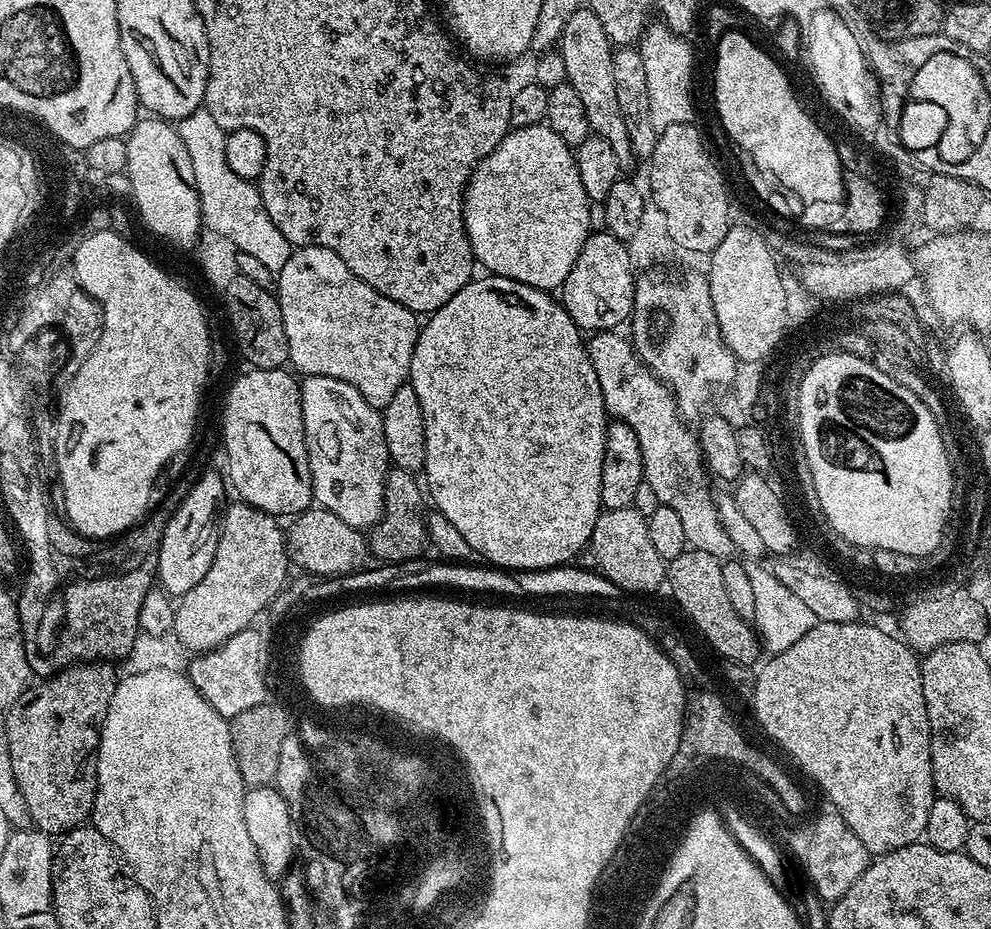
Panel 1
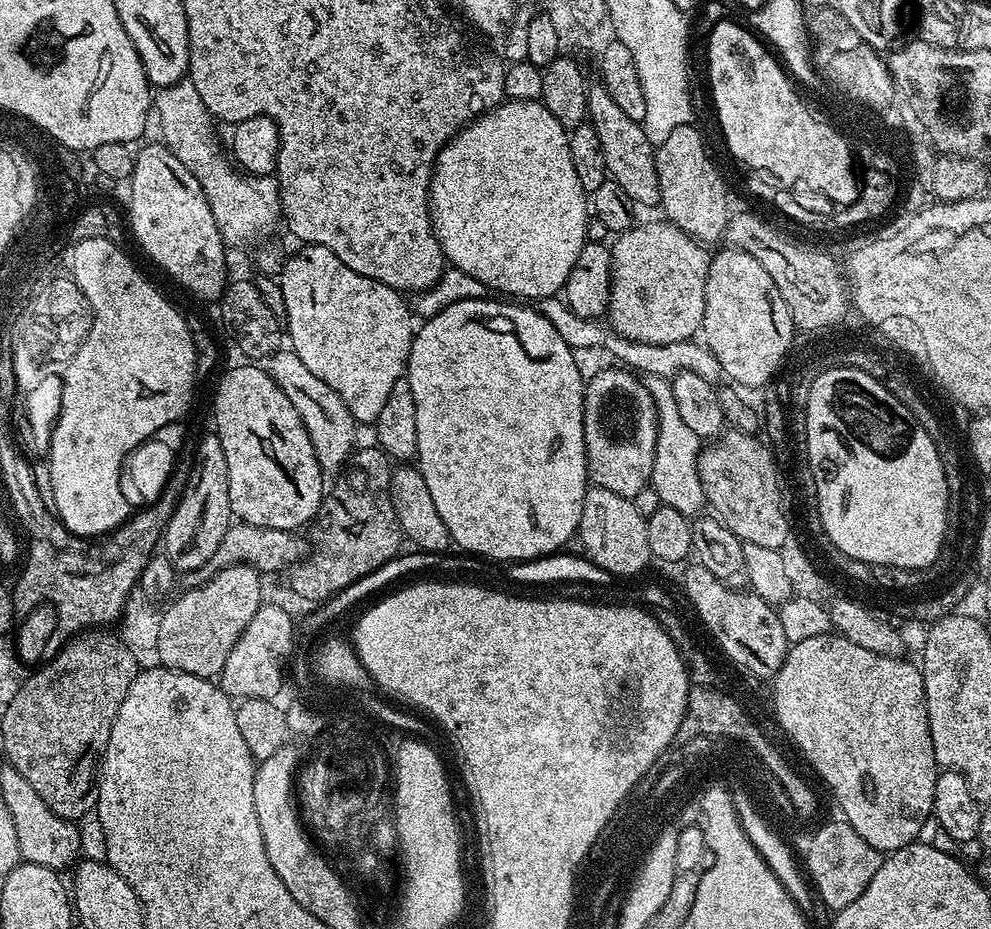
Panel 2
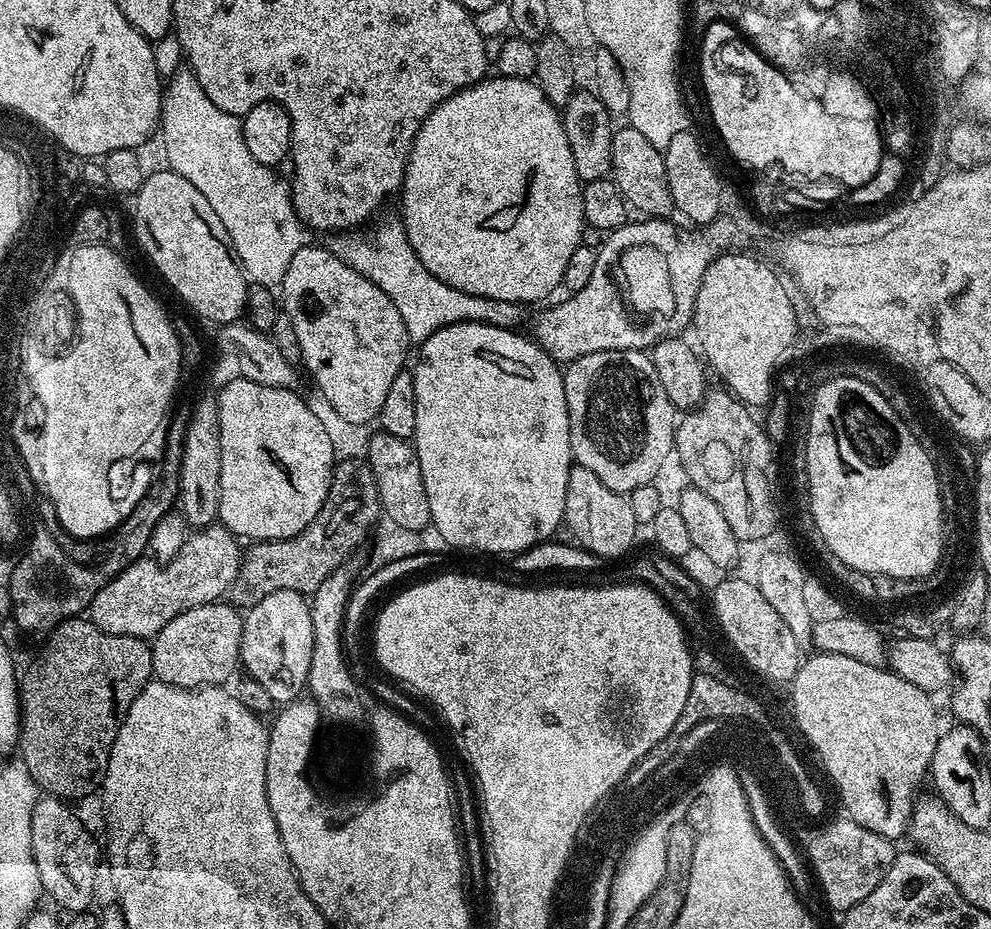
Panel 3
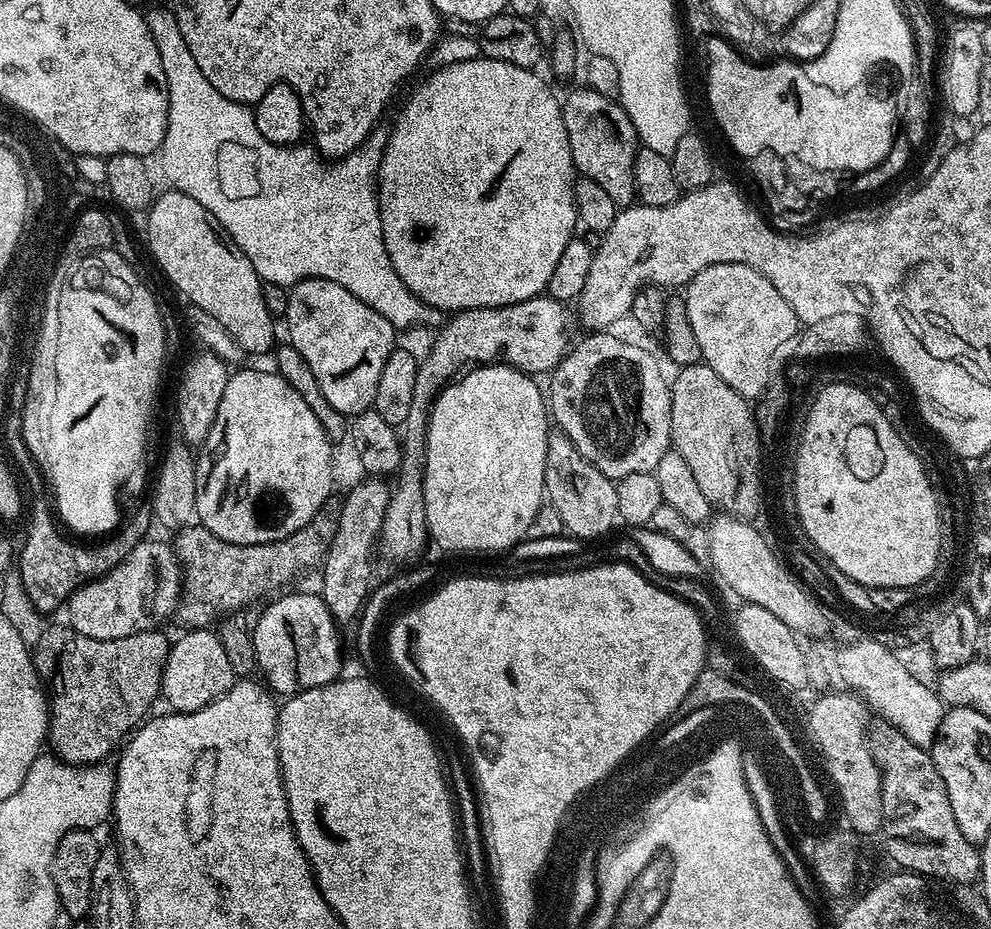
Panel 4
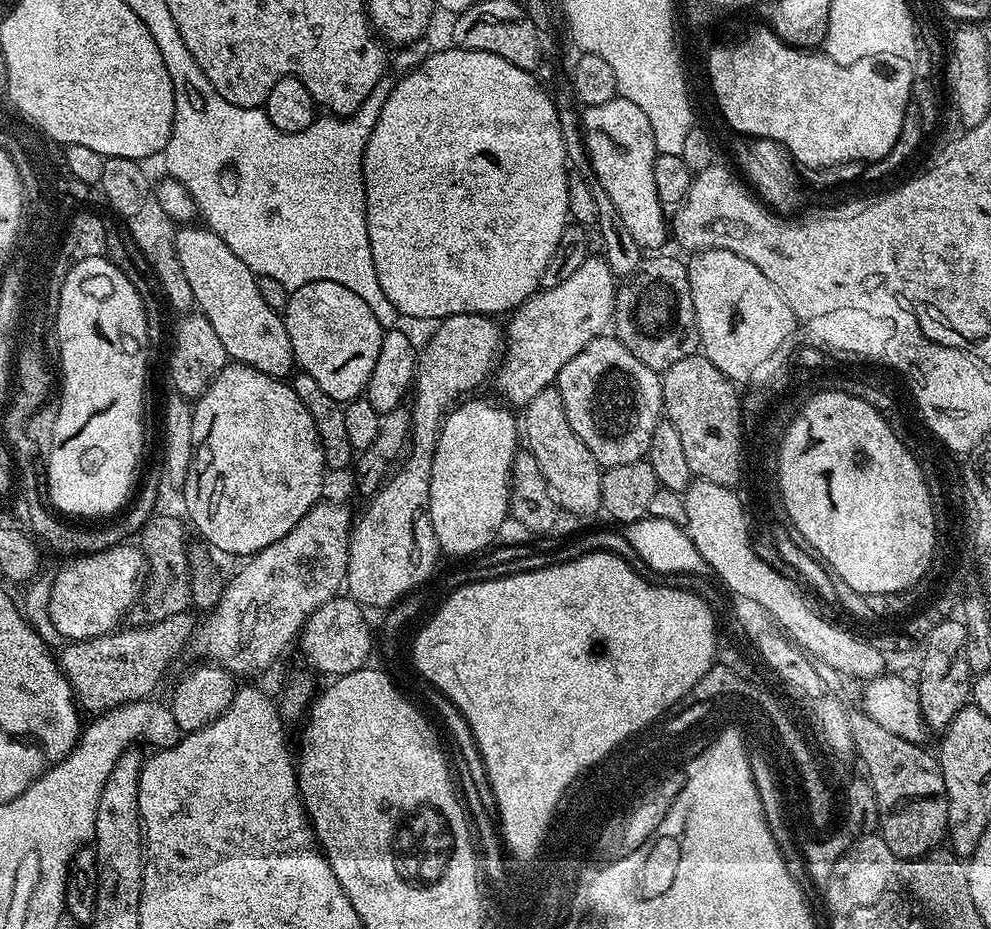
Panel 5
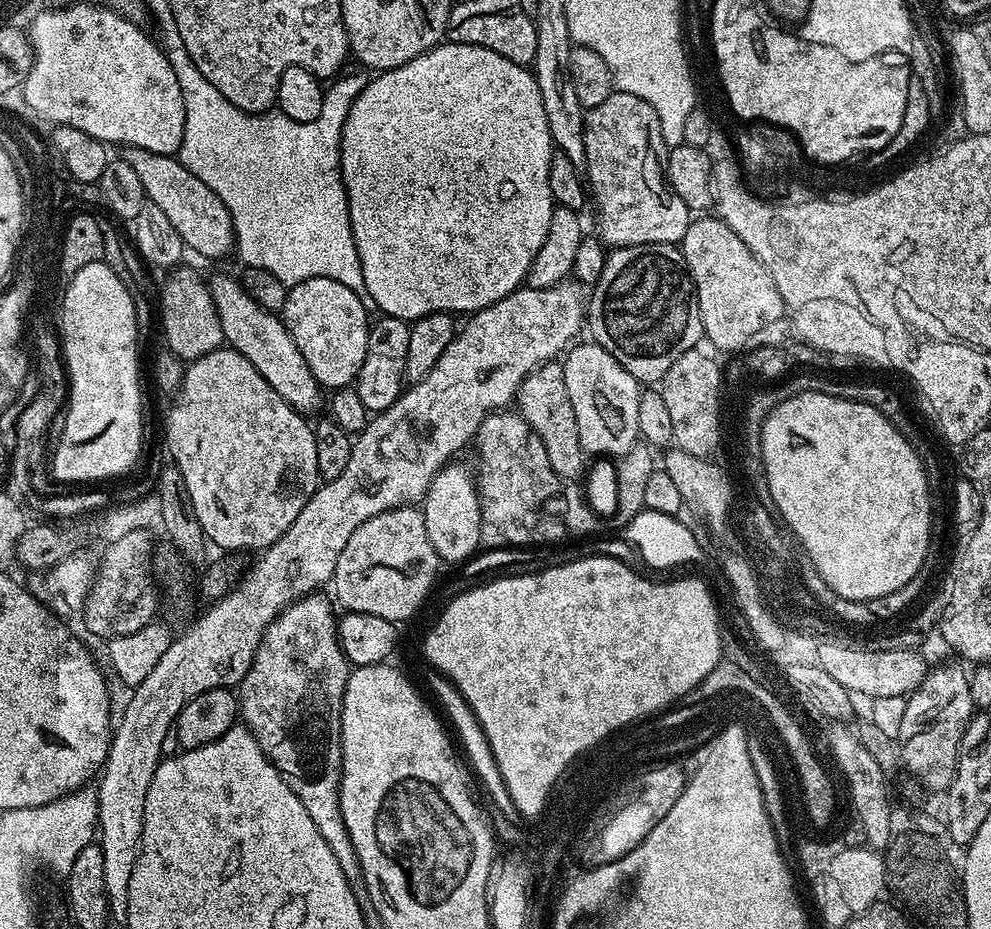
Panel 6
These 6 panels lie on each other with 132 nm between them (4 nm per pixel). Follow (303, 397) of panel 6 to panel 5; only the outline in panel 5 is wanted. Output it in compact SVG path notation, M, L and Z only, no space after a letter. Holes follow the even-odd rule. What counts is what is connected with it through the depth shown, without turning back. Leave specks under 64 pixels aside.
M206 226L192 227L181 227L175 233L176 253L180 259L182 274L186 274L186 282L190 282L194 292L195 307L204 313L210 326L214 326L222 346L226 346L229 361L245 364L267 376L291 377L294 372L294 357L290 346L290 334L286 334L283 315L266 306L262 294L258 294L256 273L250 270L250 266L246 266L246 262L242 262L242 258L238 258L238 254L234 254L234 250L230 250L230 246L226 246L226 242L222 242L218 234L214 234Z

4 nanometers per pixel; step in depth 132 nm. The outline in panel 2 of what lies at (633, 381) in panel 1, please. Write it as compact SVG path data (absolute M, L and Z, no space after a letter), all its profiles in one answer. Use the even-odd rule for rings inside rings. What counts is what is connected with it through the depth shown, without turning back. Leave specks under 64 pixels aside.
M649 375L646 383L656 407L656 449L650 487L658 494L661 504L678 510L686 517L695 517L701 511L699 508L704 508L706 504L702 480L699 477L701 438L694 434L694 430L689 430L686 421L679 416L671 383L665 377L654 375Z

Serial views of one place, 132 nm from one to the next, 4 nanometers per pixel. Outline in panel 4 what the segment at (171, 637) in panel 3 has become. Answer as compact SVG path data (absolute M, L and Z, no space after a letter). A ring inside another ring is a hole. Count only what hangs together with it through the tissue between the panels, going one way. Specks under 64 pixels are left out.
M194 628L184 632L180 641L168 649L168 661L162 674L160 696L173 712L197 712L222 694L230 691L238 677L226 659L224 643L208 628Z

